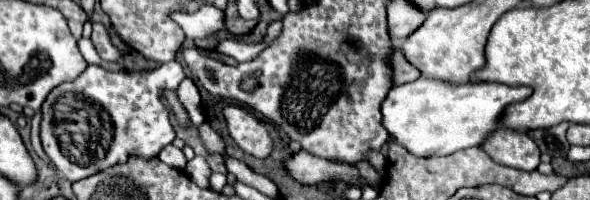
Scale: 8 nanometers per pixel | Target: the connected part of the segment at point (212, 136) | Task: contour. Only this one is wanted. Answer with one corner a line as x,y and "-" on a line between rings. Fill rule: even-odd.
204,121
204,123
198,127
198,135
200,135
200,141
202,141
202,145
206,147
206,151
208,151
208,153
226,155
224,141
222,141
220,133
210,125
210,121

